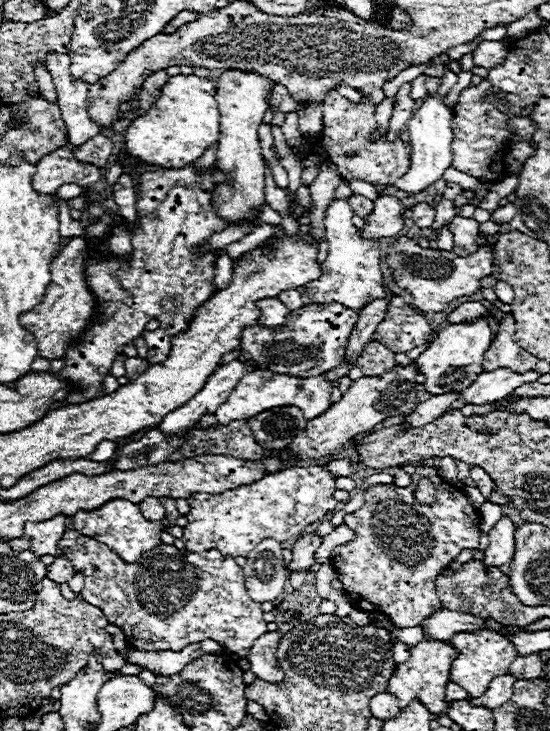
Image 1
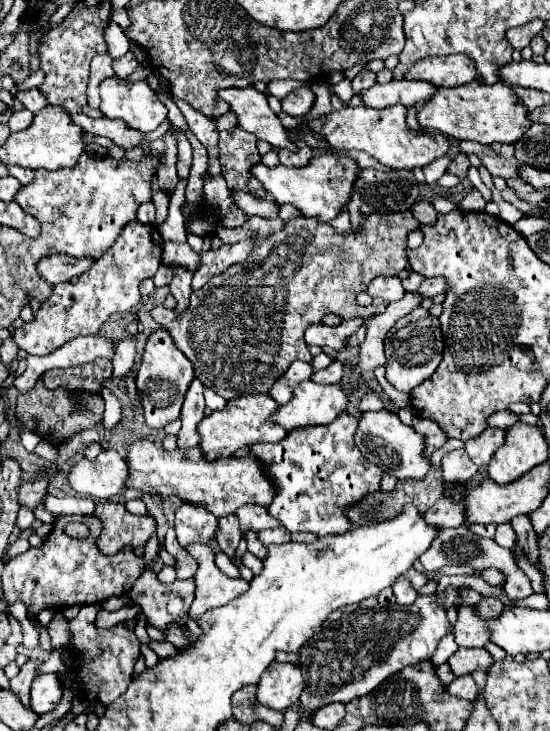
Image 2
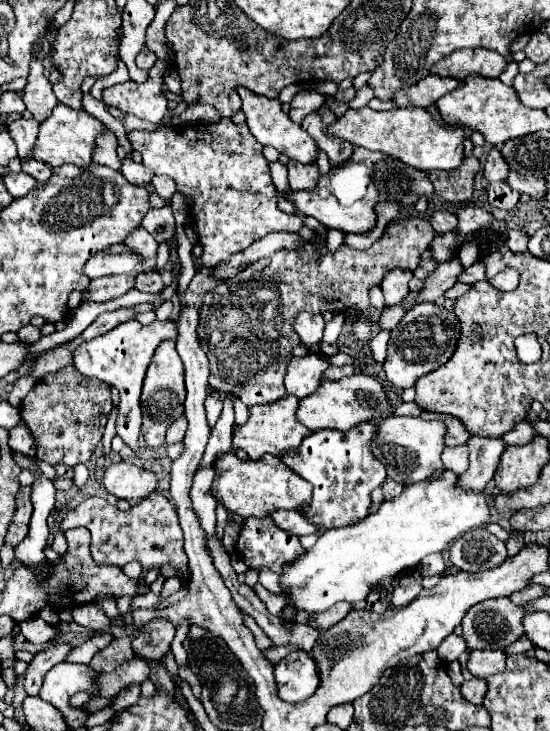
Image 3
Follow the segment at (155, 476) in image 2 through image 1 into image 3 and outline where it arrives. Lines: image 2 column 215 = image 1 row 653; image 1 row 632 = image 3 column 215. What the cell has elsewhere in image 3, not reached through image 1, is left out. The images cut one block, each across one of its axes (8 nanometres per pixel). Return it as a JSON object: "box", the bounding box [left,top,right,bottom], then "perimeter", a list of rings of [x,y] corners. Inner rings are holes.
{"box":[212,452,312,518],"perimeter":[[[222,452],[214,460],[214,470],[216,476],[212,482],[212,496],[228,512],[242,518],[268,516],[272,510],[296,508],[300,502],[308,502],[308,498],[312,498],[312,486],[272,454],[260,460],[240,460],[234,452]]]}

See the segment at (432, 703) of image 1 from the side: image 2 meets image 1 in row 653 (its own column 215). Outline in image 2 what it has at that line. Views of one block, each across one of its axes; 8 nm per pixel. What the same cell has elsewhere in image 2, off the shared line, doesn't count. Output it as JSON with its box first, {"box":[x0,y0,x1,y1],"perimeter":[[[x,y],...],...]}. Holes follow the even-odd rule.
{"box":[200,394,288,460],"perimeter":[[[252,394],[228,402],[226,410],[216,410],[200,422],[200,448],[208,460],[212,458],[230,458],[240,448],[250,448],[256,442],[280,442],[288,436],[288,430],[272,422],[272,414],[280,408],[270,394]]]}

